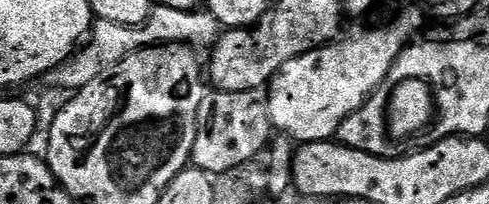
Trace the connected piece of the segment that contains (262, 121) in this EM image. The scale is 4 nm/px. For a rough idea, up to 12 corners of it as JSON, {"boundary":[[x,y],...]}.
{"boundary":[[206,91],[192,167],[256,161],[274,132],[264,91]]}

